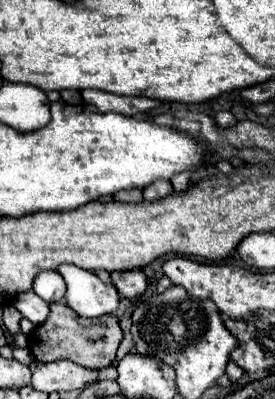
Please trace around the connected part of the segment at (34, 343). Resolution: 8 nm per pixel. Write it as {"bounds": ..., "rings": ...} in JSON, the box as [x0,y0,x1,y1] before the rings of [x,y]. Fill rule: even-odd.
{"bounds":[28,302,122,370],"rings":[[[64,302],[50,304],[48,320],[28,334],[28,348],[38,362],[72,360],[78,366],[90,370],[102,370],[106,368],[106,364],[110,366],[120,342],[122,342],[122,330],[118,326],[116,316],[100,316],[96,320],[84,320],[82,316],[76,316]]]}

